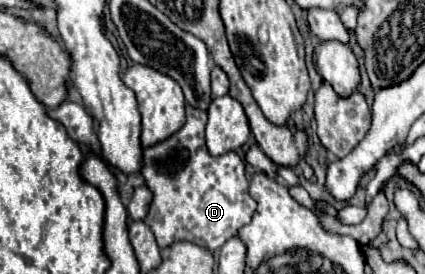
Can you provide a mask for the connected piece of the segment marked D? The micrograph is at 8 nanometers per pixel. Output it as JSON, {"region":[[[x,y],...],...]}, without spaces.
{"region":[[[186,106],[186,124],[164,142],[144,148],[140,174],[152,192],[150,214],[144,222],[154,232],[160,248],[188,240],[216,252],[226,240],[236,236],[256,212],[256,202],[248,194],[242,158],[236,152],[212,156],[204,142],[204,126],[206,112]]]}

